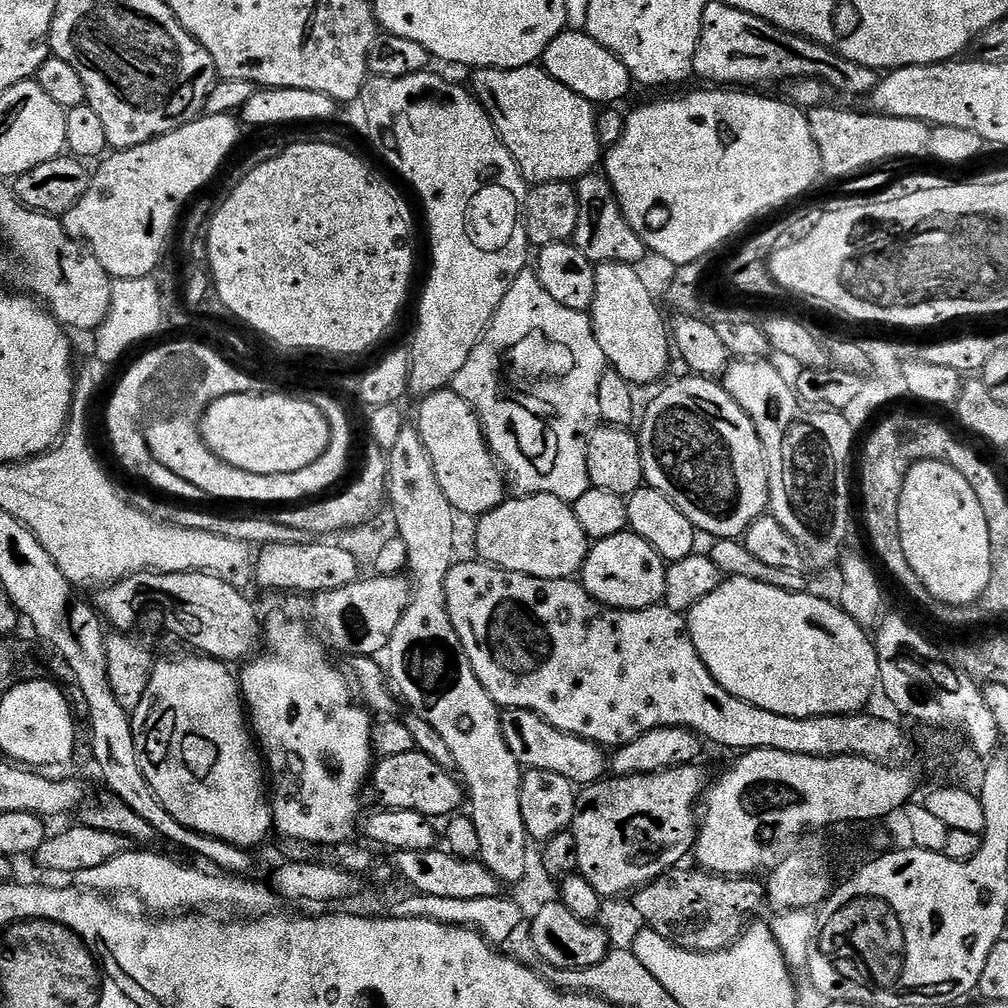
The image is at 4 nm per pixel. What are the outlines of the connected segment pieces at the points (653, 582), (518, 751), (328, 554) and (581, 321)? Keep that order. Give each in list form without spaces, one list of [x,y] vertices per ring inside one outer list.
[[[625,530],[614,534],[614,538],[595,541],[588,549],[588,557],[578,576],[593,600],[605,604],[607,608],[621,608],[623,612],[637,612],[643,608],[655,608],[663,601],[667,573],[666,562],[656,553],[654,546],[650,546],[650,542],[635,536],[631,530]]]
[[[505,708],[500,713],[502,738],[510,746],[510,754],[520,763],[521,769],[550,770],[550,774],[562,774],[562,778],[577,786],[597,784],[610,772],[610,756],[600,745],[578,738],[569,732],[550,726],[537,712],[521,708]]]
[[[332,542],[312,545],[266,545],[254,556],[254,584],[260,588],[277,588],[280,592],[329,592],[350,586],[361,575],[360,564],[348,548]]]
[[[525,270],[514,278],[506,298],[488,323],[484,337],[476,343],[466,366],[458,370],[451,389],[476,412],[484,428],[488,448],[506,473],[506,484],[517,497],[550,494],[575,502],[586,494],[588,482],[588,439],[602,421],[598,406],[598,386],[606,369],[602,346],[594,338],[588,312],[570,310],[550,298],[538,282],[535,271]]]

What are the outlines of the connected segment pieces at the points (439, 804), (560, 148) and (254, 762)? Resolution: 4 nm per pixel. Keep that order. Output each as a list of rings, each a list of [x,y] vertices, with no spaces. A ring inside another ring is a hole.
[[[417,751],[383,757],[370,773],[370,788],[376,791],[376,796],[384,803],[381,805],[385,809],[394,812],[414,810],[429,818],[451,817],[466,804],[466,789],[463,783],[449,769],[434,762],[434,758]]]
[[[529,66],[527,68],[478,68],[471,73],[471,76],[471,91],[476,99],[479,100],[480,105],[486,110],[488,117],[492,119],[492,125],[496,128],[500,141],[508,147],[514,162],[518,162],[520,173],[522,173],[525,180],[533,185],[549,184],[550,182],[575,182],[582,179],[587,172],[593,171],[601,163],[602,147],[599,142],[598,130],[596,129],[597,109],[586,98],[574,94],[574,90],[562,86],[562,82],[555,80],[543,66]]]
[[[203,654],[188,655],[192,656],[184,656],[181,660],[164,660],[161,664],[159,661],[153,667],[150,682],[146,686],[146,694],[142,694],[142,702],[138,702],[136,711],[131,713],[134,746],[138,750],[138,762],[142,766],[142,774],[146,774],[146,782],[150,782],[154,794],[158,794],[158,802],[162,802],[162,806],[166,810],[170,810],[170,814],[174,814],[174,818],[178,822],[182,822],[182,826],[195,832],[201,832],[204,836],[225,840],[239,848],[255,849],[255,844],[262,843],[267,838],[268,831],[270,833],[273,831],[274,825],[272,823],[272,806],[266,795],[266,768],[262,763],[257,741],[250,731],[249,721],[246,719],[246,705],[242,699],[239,679],[234,675],[234,672],[228,669],[231,667],[227,663],[213,660],[211,656]]]

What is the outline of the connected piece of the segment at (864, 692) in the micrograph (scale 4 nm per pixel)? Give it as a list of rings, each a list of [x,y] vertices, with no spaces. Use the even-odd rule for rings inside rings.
[[[733,576],[721,579],[718,590],[714,590],[714,594],[706,594],[706,598],[702,598],[702,602],[698,602],[698,606],[694,606],[686,614],[688,633],[694,642],[694,650],[698,650],[706,670],[710,670],[710,674],[716,679],[718,686],[722,686],[732,696],[742,698],[747,704],[753,704],[762,710],[770,710],[770,714],[782,714],[799,720],[815,716],[847,716],[867,709],[864,707],[867,706],[872,691],[877,691],[880,682],[878,654],[873,637],[865,629],[860,628],[858,622],[854,622],[854,618],[847,616],[844,609],[833,601],[832,605],[830,601],[823,600],[820,596],[811,596],[810,593],[811,591],[808,590],[787,592],[778,586],[766,586],[766,582],[754,582],[750,578]]]

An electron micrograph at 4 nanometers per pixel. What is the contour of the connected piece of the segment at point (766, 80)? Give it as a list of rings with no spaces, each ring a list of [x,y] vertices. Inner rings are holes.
[[[709,2],[705,8],[704,23],[697,53],[694,54],[693,73],[704,80],[713,80],[716,86],[752,86],[748,84],[776,84],[790,80],[820,80],[827,84],[833,93],[841,92],[844,96],[867,97],[876,89],[878,76],[875,71],[861,64],[842,58],[837,52],[824,48],[821,44],[806,36],[797,36],[794,32],[785,32],[767,24],[754,14],[746,14],[737,8],[726,6],[722,2]]]

